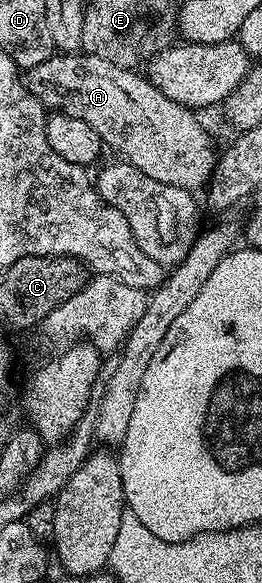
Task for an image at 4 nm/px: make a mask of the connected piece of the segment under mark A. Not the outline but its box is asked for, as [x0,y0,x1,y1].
[24,54,216,190]

